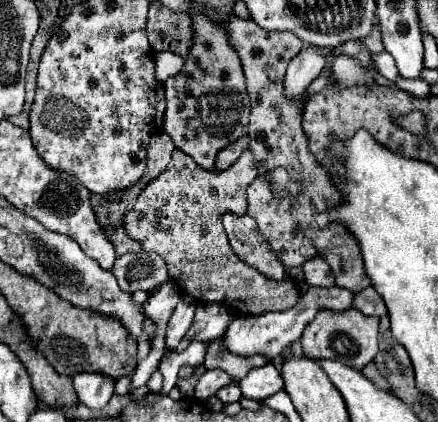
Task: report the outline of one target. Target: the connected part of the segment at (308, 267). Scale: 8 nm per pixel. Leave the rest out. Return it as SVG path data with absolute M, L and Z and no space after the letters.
M313 257L313 259L305 261L301 267L303 267L303 275L305 275L307 285L313 285L313 287L331 287L331 285L335 285L333 277L331 277L331 269L321 257Z

